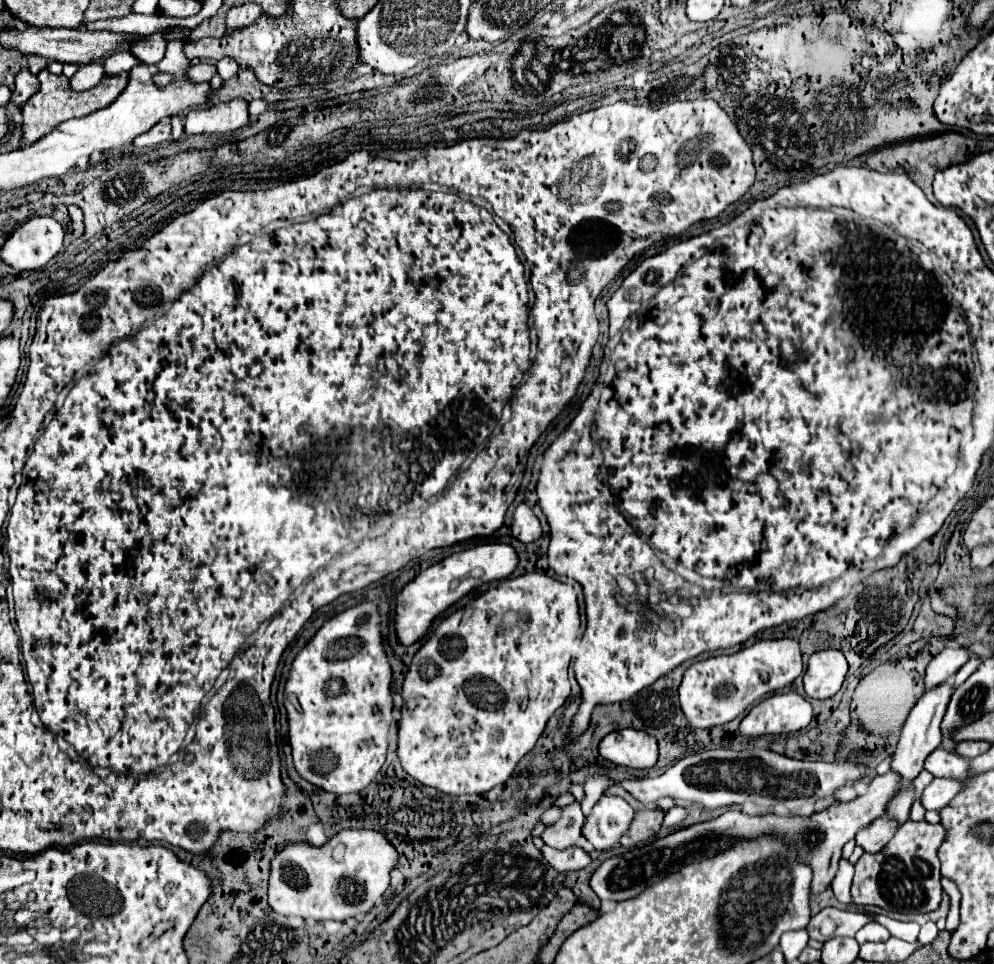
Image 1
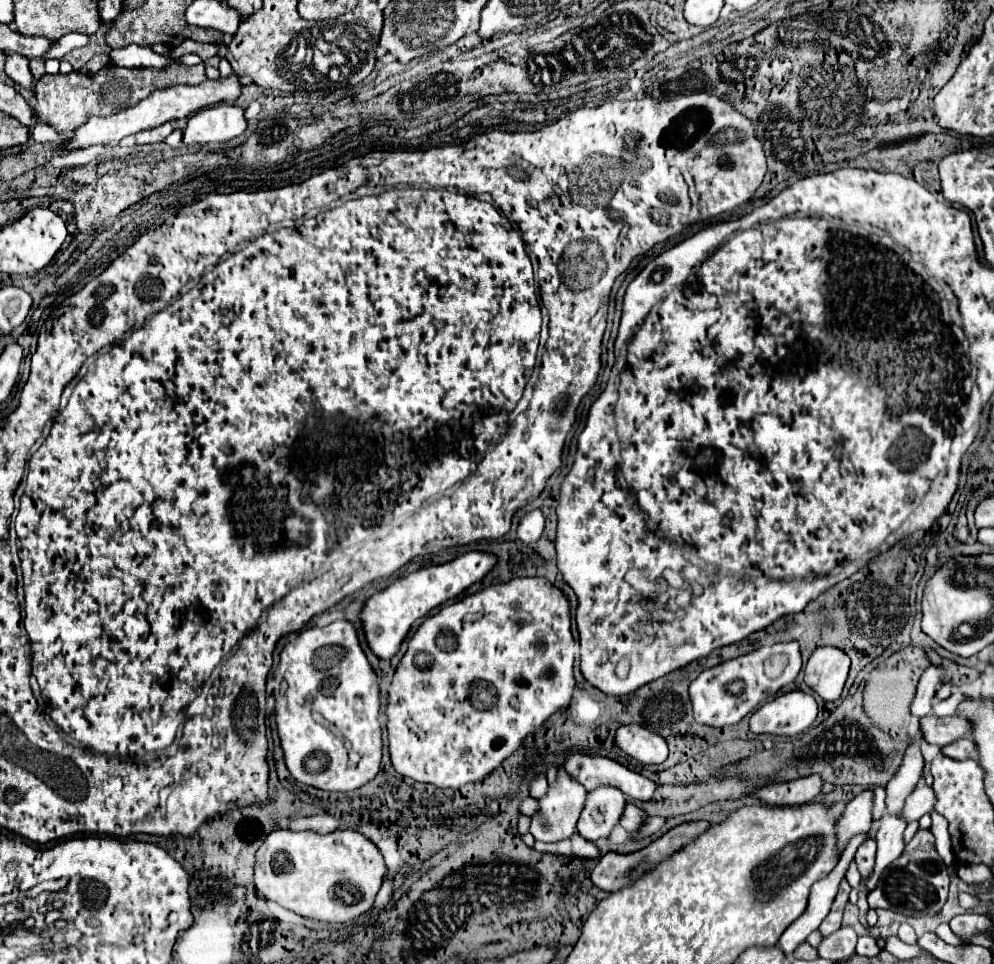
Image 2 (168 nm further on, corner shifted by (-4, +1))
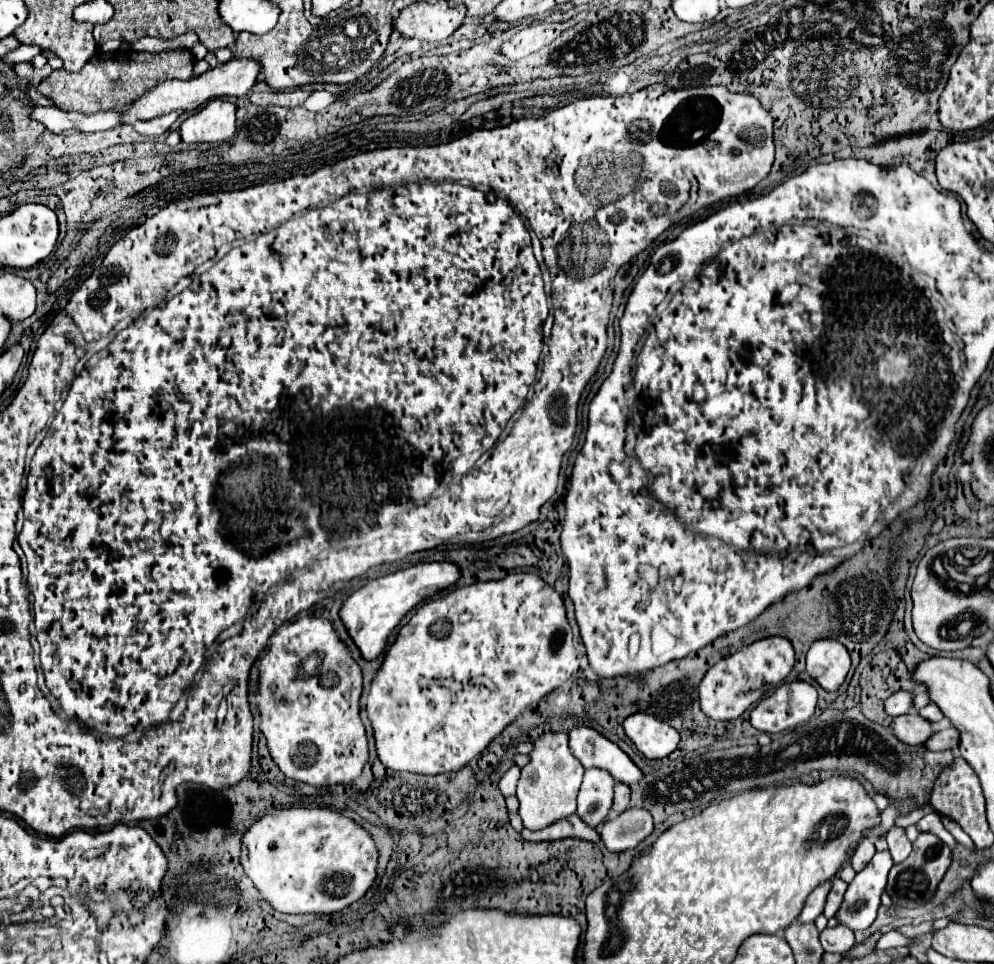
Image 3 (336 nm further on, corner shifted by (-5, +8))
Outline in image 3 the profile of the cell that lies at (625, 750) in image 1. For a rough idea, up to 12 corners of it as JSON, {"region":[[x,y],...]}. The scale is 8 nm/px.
{"region":[[645,712],[623,728],[645,758],[667,758],[679,732]]}

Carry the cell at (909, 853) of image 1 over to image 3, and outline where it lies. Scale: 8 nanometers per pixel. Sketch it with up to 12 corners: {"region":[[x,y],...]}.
{"region":[[923,832],[889,872],[895,906],[929,902],[951,864],[949,846]]}

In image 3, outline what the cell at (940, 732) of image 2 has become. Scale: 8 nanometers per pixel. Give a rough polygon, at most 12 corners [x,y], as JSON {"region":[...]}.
{"region":[[919,714],[893,718],[893,734],[923,744],[933,726]]}

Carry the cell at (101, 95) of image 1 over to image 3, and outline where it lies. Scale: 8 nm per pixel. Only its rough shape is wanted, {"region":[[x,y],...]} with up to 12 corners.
{"region":[[117,50],[37,90],[61,110],[121,110],[165,80],[189,80],[193,54]]}

